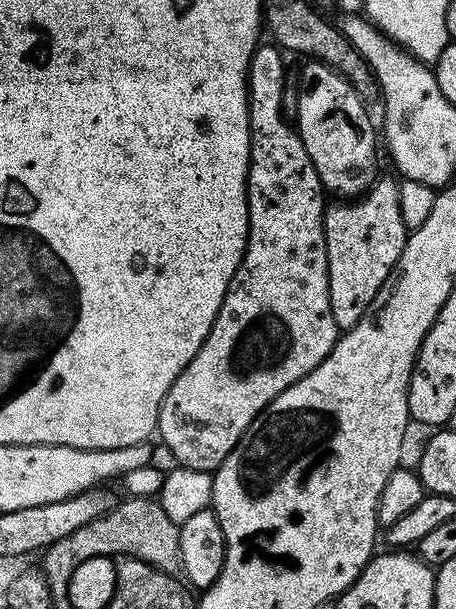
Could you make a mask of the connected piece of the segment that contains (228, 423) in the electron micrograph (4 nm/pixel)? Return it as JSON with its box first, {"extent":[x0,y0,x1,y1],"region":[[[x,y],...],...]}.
{"extent":[157,43,341,474],"region":[[[260,43],[255,46],[255,53],[251,56],[247,72],[247,106],[249,107],[249,131],[251,132],[251,150],[249,151],[251,166],[247,172],[247,250],[225,291],[221,311],[217,311],[217,319],[213,319],[213,327],[209,331],[205,343],[201,343],[201,351],[197,351],[197,355],[193,355],[193,359],[185,367],[185,371],[181,371],[181,375],[177,375],[173,387],[169,387],[169,391],[159,408],[157,437],[163,440],[164,447],[176,457],[176,462],[180,466],[208,474],[218,469],[221,462],[231,454],[233,447],[243,438],[243,433],[253,423],[256,415],[274,397],[281,395],[281,391],[285,391],[285,387],[297,383],[297,379],[309,375],[309,371],[318,367],[327,358],[329,351],[333,351],[336,341],[341,336],[341,330],[333,319],[333,307],[329,307],[329,271],[327,270],[325,231],[323,230],[325,190],[317,175],[317,167],[313,167],[313,159],[309,159],[309,151],[305,151],[305,143],[301,143],[298,128],[284,114],[283,92],[285,91],[285,77],[289,65],[288,62],[283,62],[282,55],[284,56],[284,54],[274,44],[271,45]]]}

